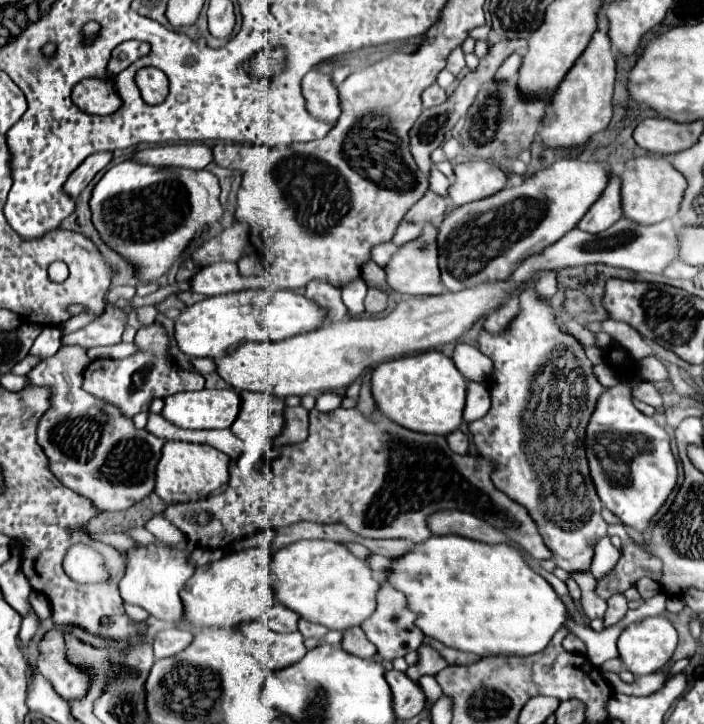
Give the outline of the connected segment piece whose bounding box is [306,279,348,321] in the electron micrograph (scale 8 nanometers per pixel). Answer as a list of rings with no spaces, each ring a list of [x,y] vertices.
[[[310,281],[306,285],[306,295],[312,297],[312,301],[318,301],[318,305],[322,305],[324,309],[330,309],[330,321],[338,321],[338,319],[344,319],[348,309],[344,307],[342,299],[340,299],[340,289],[334,287],[332,283],[328,281]]]

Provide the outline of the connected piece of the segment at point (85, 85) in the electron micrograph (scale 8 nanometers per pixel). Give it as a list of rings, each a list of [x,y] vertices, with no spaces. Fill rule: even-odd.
[[[100,77],[82,79],[72,91],[72,101],[86,113],[94,115],[116,113],[116,109],[122,107],[122,99],[116,95],[110,83],[112,81]]]

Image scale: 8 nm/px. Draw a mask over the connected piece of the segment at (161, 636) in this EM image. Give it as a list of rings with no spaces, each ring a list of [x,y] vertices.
[[[170,627],[170,629],[162,629],[158,631],[156,639],[154,639],[154,655],[156,659],[164,659],[164,657],[172,657],[176,653],[180,653],[182,649],[186,649],[192,641],[192,633],[180,627]]]

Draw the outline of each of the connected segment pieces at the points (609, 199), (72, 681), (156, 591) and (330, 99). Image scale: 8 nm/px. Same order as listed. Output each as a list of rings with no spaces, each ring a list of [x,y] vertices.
[[[612,177],[608,181],[608,187],[602,191],[600,199],[580,219],[578,229],[586,231],[586,233],[602,233],[610,225],[614,225],[614,221],[618,221],[620,217],[622,217],[622,209],[620,209],[620,179]]]
[[[52,627],[40,641],[38,649],[40,657],[36,661],[36,667],[52,683],[60,697],[66,701],[78,701],[86,697],[92,685],[92,675],[84,667],[68,661],[62,629]]]
[[[150,543],[150,545],[136,545],[126,555],[128,555],[126,571],[118,585],[122,601],[138,605],[158,619],[178,623],[184,613],[178,591],[184,587],[186,579],[190,579],[194,573],[194,567],[190,563],[190,551],[180,551],[180,549]]]
[[[310,71],[302,79],[302,95],[306,99],[306,109],[310,115],[314,115],[320,121],[334,123],[340,117],[340,105],[338,105],[338,91],[336,85],[328,75],[322,75],[318,71]]]

